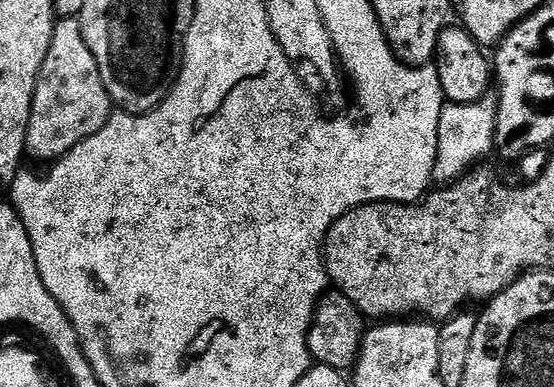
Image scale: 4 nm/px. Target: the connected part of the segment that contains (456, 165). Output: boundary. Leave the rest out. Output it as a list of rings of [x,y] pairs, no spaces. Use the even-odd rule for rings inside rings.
[[[485,95],[471,104],[445,104],[439,116],[439,145],[436,149],[433,178],[438,185],[448,185],[468,173],[477,160],[485,157],[495,148],[497,132],[497,100],[492,95]]]

